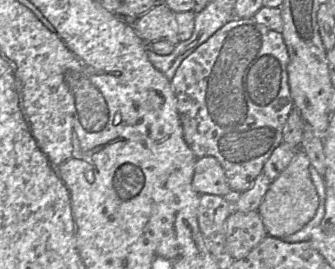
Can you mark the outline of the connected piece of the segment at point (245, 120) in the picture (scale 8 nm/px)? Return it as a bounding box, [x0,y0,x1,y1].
[171,18,294,195]

